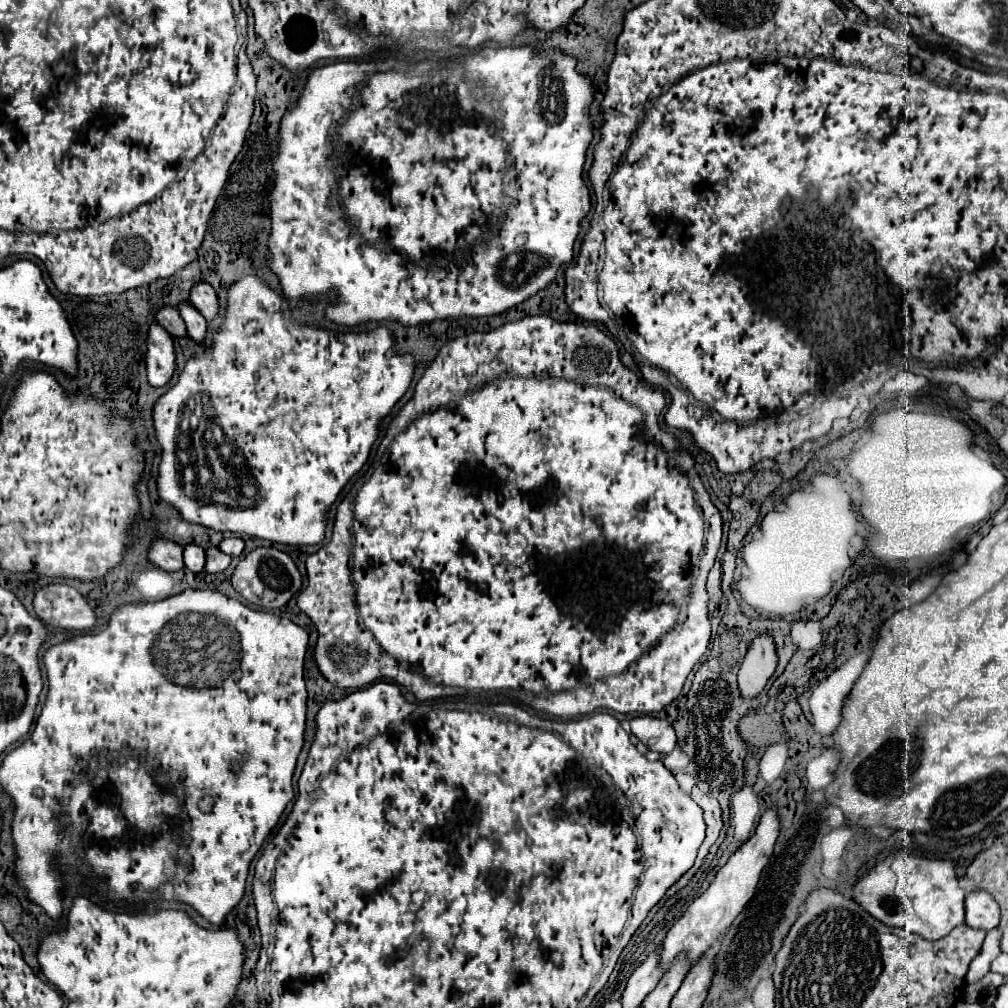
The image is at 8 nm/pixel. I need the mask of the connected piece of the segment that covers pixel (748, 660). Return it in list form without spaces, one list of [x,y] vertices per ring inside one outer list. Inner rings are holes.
[[[767,634],[757,636],[749,646],[749,652],[743,658],[743,664],[737,674],[741,696],[755,698],[757,694],[761,694],[767,680],[773,676],[775,666],[777,666],[777,654],[771,636]]]

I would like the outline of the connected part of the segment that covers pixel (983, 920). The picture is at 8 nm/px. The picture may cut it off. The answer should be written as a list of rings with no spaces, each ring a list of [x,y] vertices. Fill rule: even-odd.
[[[971,890],[965,898],[965,924],[969,928],[977,930],[993,930],[999,924],[999,912],[997,912],[997,902],[985,894]]]

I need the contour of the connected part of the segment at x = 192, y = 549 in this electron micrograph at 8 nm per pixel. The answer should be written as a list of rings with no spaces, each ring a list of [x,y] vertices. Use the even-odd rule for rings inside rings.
[[[187,544],[183,546],[183,562],[185,562],[185,568],[191,570],[191,572],[201,572],[203,566],[205,566],[205,550],[197,544]]]

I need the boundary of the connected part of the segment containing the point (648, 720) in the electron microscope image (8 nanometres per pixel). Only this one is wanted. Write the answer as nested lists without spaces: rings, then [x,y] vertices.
[[[637,716],[631,720],[631,734],[635,734],[649,750],[669,754],[677,742],[675,730],[667,720],[653,716]]]

